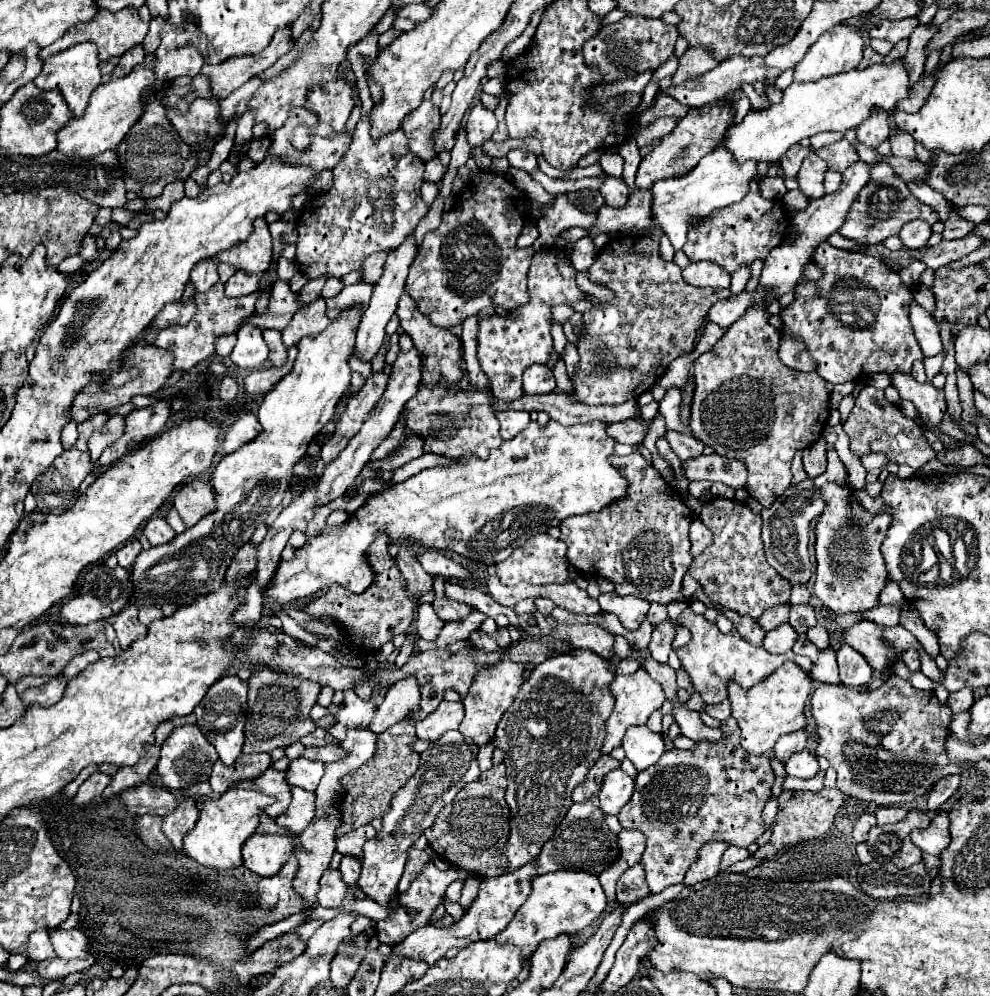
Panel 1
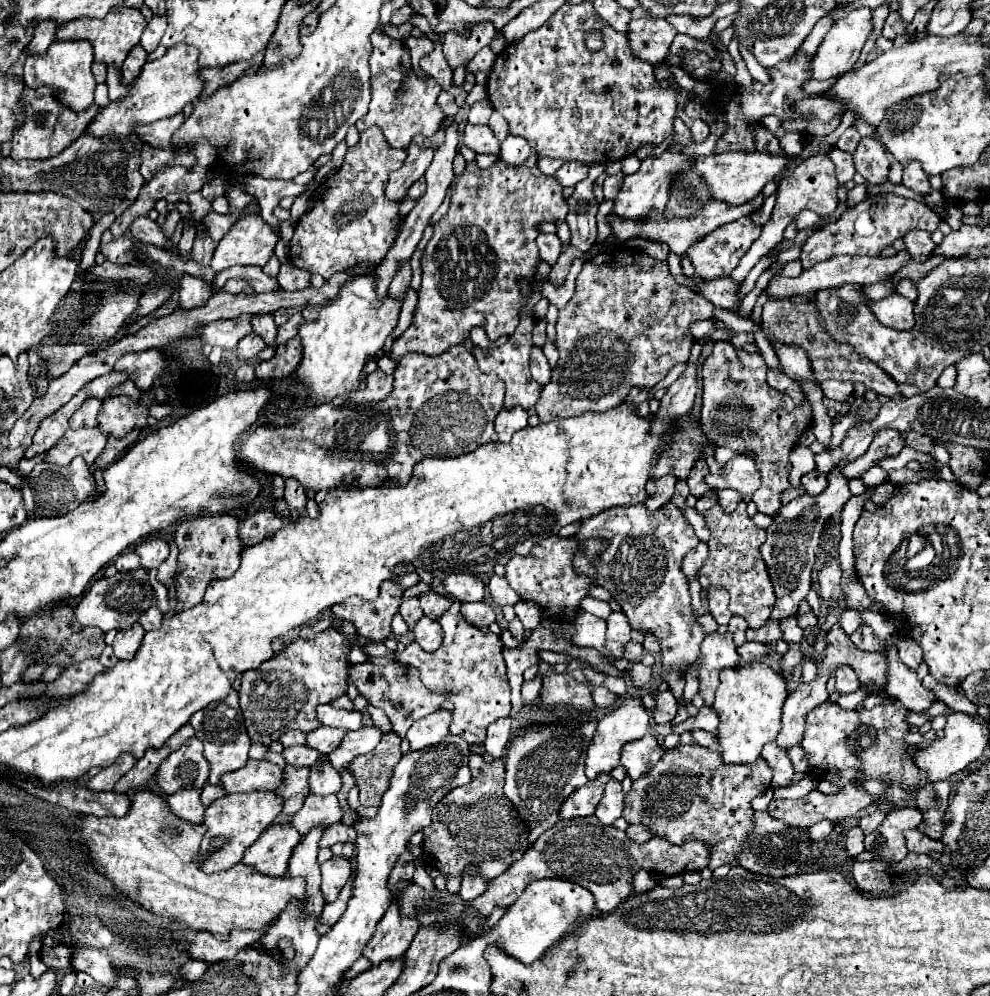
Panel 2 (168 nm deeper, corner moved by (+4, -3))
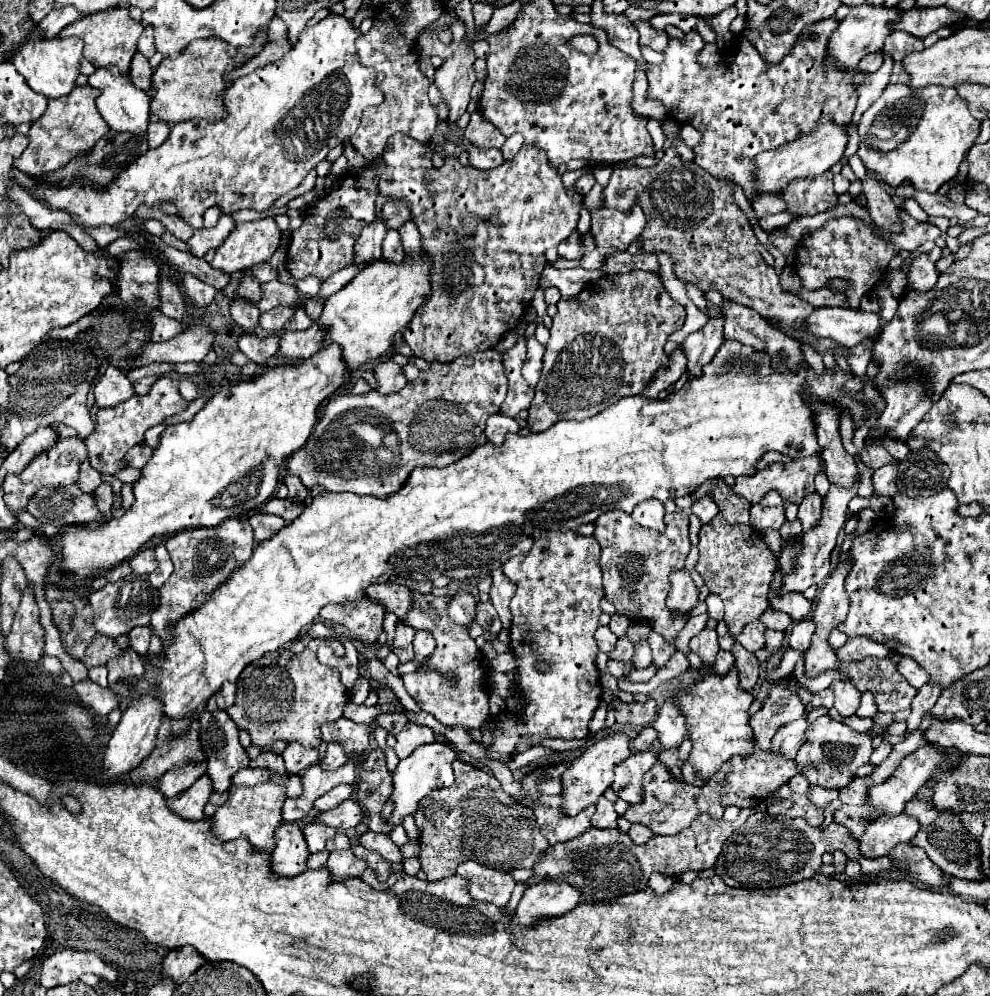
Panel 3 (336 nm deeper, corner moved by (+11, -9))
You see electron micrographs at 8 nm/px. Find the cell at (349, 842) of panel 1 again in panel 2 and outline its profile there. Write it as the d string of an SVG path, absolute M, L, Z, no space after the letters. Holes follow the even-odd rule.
M332 824L326 832L324 832L324 838L320 840L320 848L330 848L338 842L356 842L356 830L354 826L348 826L348 824Z

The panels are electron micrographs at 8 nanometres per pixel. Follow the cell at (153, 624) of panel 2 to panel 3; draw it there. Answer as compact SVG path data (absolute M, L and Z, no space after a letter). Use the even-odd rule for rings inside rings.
M147 626L143 628L135 628L133 632L129 632L129 640L131 640L131 648L137 650L137 654L145 656L149 650L149 640L151 640L151 630Z

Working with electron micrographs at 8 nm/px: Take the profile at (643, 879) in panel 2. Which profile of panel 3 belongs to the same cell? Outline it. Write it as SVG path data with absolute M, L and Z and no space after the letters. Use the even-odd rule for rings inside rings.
M653 874L651 880L649 880L649 886L653 888L653 892L657 894L665 894L671 890L671 884L675 882L673 876L667 876L667 874Z

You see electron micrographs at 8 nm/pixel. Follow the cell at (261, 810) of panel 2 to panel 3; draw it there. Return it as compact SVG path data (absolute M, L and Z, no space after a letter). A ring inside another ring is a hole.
M263 782L257 786L233 786L229 792L229 800L217 808L213 816L213 832L219 840L235 840L247 838L259 850L273 850L275 838L273 832L281 824L281 808L287 798L287 790L275 782Z

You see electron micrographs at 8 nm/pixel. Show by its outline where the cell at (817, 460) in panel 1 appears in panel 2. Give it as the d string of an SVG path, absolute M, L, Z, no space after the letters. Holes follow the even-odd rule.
M812 470L812 472L808 472L808 474L802 476L802 484L804 484L806 492L810 492L810 494L820 494L820 490L826 488L828 480L826 480L826 474L824 474L824 472Z

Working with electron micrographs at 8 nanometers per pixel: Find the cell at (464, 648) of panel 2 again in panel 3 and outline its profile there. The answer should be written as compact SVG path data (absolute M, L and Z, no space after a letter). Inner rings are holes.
M415 588L411 592L413 592L411 608L405 616L399 618L399 622L415 630L429 630L437 640L437 652L429 656L429 662L423 664L423 670L403 676L407 694L421 706L421 710L433 714L441 724L447 726L461 724L467 730L483 726L485 720L489 718L489 688L487 688L487 674L479 666L483 658L475 646L475 640L469 636L467 626L459 626L453 624L453 620L449 620L447 606L451 602L451 596L437 598L433 594L423 594ZM451 672L457 676L455 684L451 684L445 676Z

